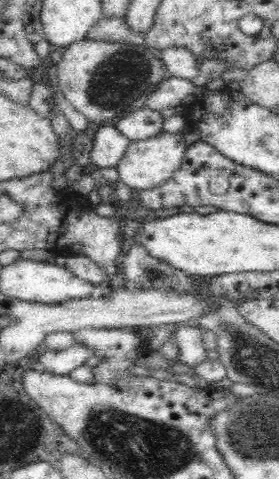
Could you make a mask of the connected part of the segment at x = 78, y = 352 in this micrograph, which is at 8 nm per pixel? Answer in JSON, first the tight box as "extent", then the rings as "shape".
{"extent":[38,344,92,374],"shape":[[[74,344],[68,349],[56,351],[46,349],[38,355],[40,363],[44,365],[46,371],[53,374],[68,374],[75,367],[92,362],[92,350],[80,344]]]}

